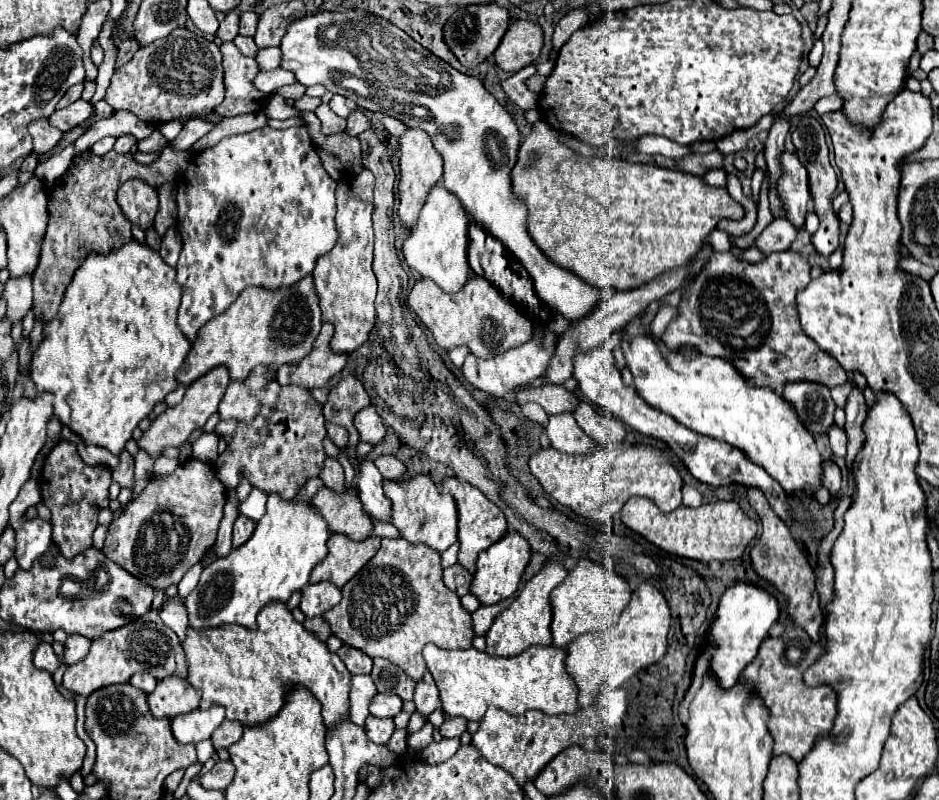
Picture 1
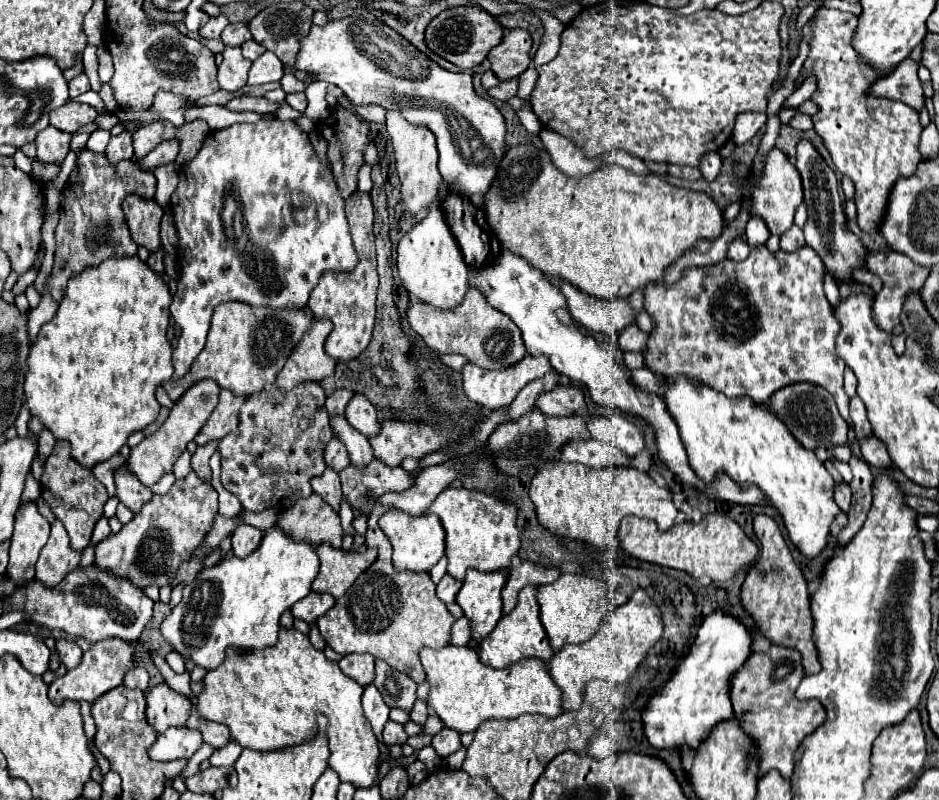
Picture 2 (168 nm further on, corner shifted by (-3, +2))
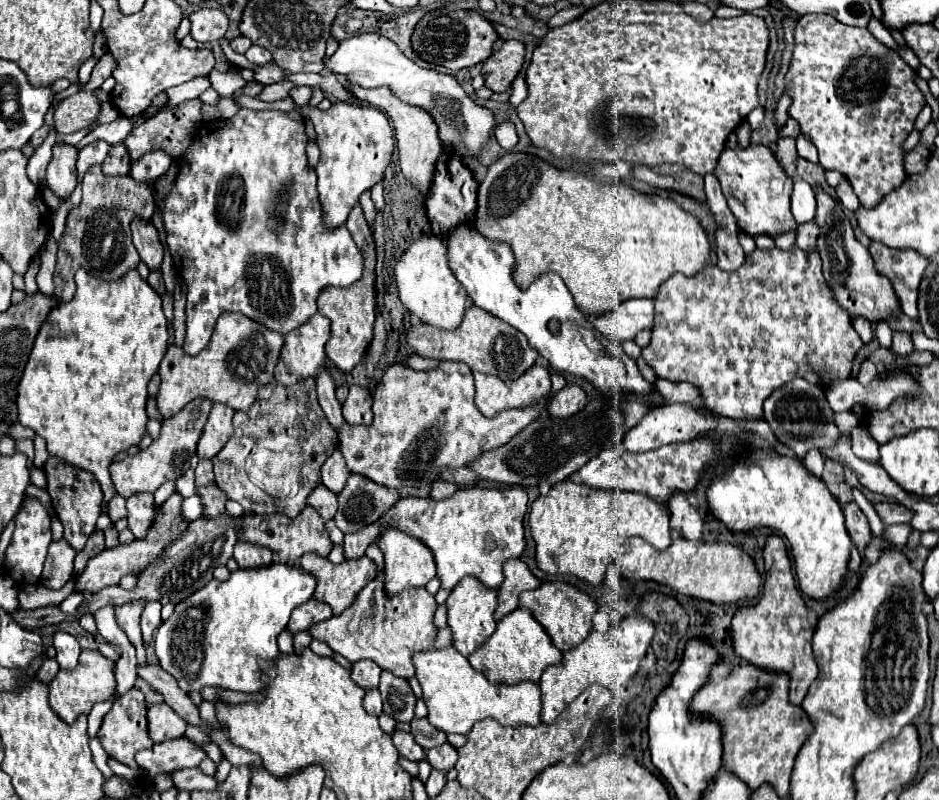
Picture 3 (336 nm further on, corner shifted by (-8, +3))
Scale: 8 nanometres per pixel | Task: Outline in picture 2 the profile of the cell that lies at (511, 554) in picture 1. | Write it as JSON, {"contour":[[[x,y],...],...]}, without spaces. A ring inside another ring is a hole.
{"contour":[[[468,570],[462,580],[462,588],[456,594],[456,604],[462,608],[464,618],[472,626],[472,640],[480,644],[498,624],[502,616],[500,590],[508,572],[478,572]]]}

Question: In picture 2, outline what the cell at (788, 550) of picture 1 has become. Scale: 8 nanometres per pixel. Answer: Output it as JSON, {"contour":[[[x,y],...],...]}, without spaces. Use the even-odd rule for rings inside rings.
{"contour":[[[760,514],[754,518],[754,534],[760,542],[760,560],[756,566],[752,566],[746,574],[746,580],[742,584],[742,596],[740,602],[744,610],[754,618],[756,628],[764,638],[768,638],[776,646],[794,648],[802,656],[804,676],[820,672],[818,652],[812,642],[812,614],[810,614],[810,598],[806,580],[792,560],[792,554],[784,542],[784,536],[778,528],[778,524],[766,516]]]}

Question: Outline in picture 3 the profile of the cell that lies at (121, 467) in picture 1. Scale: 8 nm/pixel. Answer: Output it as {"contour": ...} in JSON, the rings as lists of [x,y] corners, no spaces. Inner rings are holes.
{"contour":[[[135,493],[127,499],[129,529],[135,537],[145,537],[149,521],[153,521],[153,493]]]}

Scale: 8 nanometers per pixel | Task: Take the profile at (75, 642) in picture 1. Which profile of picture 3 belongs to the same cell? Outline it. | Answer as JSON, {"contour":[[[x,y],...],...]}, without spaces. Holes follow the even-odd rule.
{"contour":[[[57,631],[53,637],[53,645],[57,649],[57,663],[61,669],[75,669],[79,663],[79,655],[81,655],[81,647],[77,643],[77,639],[65,631]]]}

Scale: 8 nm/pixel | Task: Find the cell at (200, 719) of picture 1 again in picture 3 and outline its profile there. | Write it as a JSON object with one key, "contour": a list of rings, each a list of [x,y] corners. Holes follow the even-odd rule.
{"contour":[[[177,737],[137,753],[135,761],[139,763],[139,767],[145,769],[147,775],[153,777],[157,773],[171,773],[175,769],[197,767],[205,757],[207,753],[201,747],[197,747],[191,739]]]}

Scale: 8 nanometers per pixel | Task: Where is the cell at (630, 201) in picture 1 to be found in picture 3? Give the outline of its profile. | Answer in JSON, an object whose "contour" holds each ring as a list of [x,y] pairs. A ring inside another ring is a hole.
{"contour":[[[509,151],[507,155],[503,155],[501,159],[497,159],[493,165],[489,165],[489,171],[487,171],[487,177],[483,179],[483,183],[479,185],[479,205],[477,205],[477,221],[475,221],[475,229],[491,239],[491,241],[503,241],[503,243],[509,243],[515,257],[517,257],[517,273],[515,273],[515,281],[519,285],[523,283],[531,283],[535,281],[539,275],[547,273],[547,271],[553,271],[553,273],[559,273],[567,285],[567,289],[571,291],[577,307],[587,313],[587,315],[601,315],[609,309],[615,309],[621,301],[627,301],[627,299],[633,299],[633,297],[653,297],[659,289],[659,285],[663,281],[667,281],[673,273],[685,273],[685,275],[693,275],[693,273],[699,273],[707,261],[709,261],[709,255],[711,255],[711,243],[709,243],[709,235],[705,231],[705,227],[701,225],[701,221],[685,211],[681,205],[677,205],[673,199],[665,199],[665,197],[659,197],[659,195],[645,195],[645,193],[639,193],[637,189],[633,189],[631,185],[603,185],[603,183],[597,183],[593,179],[587,179],[583,173],[577,173],[577,171],[571,171],[571,169],[557,169],[553,165],[549,165],[547,161],[535,157],[535,155],[529,155],[529,153],[515,153],[515,151]]]}

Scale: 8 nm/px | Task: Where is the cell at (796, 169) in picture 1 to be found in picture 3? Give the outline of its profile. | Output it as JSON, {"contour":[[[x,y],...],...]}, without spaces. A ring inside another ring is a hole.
{"contour":[[[749,145],[747,149],[727,147],[719,157],[715,175],[721,181],[729,209],[737,217],[737,225],[741,231],[749,235],[765,233],[769,237],[777,237],[779,233],[787,233],[797,227],[789,207],[793,179],[785,173],[779,159],[769,147],[763,145]]]}

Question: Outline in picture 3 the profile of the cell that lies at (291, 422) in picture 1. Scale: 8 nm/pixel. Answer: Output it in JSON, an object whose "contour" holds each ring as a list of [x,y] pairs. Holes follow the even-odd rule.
{"contour":[[[307,377],[293,387],[283,387],[277,381],[263,385],[251,409],[235,413],[233,426],[235,433],[211,459],[219,489],[223,489],[229,499],[241,503],[247,513],[283,513],[295,517],[307,505],[311,489],[319,485],[321,465],[339,445],[337,431],[329,425],[323,409],[319,407],[315,379]],[[239,415],[245,417],[240,418]],[[291,443],[295,443],[295,453],[299,457],[293,457],[287,449]],[[273,471],[283,471],[283,477],[273,479]]]}

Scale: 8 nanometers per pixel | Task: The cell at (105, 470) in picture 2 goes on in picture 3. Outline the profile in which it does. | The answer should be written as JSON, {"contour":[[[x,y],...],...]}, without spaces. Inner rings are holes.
{"contour":[[[115,493],[115,497],[109,501],[109,505],[107,505],[107,513],[109,513],[109,517],[111,517],[113,521],[117,521],[117,519],[121,519],[121,517],[127,515],[125,499],[123,499],[119,493]]]}

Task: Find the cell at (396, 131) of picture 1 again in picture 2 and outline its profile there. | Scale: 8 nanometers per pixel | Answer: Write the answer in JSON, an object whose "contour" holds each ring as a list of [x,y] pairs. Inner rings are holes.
{"contour":[[[354,106],[358,116],[366,122],[384,122],[384,108],[382,106]]]}

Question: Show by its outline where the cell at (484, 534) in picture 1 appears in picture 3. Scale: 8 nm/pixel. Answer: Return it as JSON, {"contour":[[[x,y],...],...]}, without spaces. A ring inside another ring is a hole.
{"contour":[[[465,487],[465,489],[457,489],[451,497],[441,499],[441,501],[435,501],[429,497],[405,497],[401,501],[397,501],[397,505],[379,523],[367,525],[365,529],[361,529],[357,533],[345,535],[343,549],[345,549],[347,559],[357,559],[357,557],[365,555],[367,545],[379,539],[379,525],[383,521],[389,521],[389,525],[399,527],[399,529],[407,531],[409,535],[421,537],[421,541],[425,541],[425,545],[429,545],[429,549],[433,549],[433,555],[437,561],[437,577],[441,579],[441,587],[453,589],[467,575],[477,577],[487,587],[499,587],[503,577],[505,577],[503,575],[503,563],[507,559],[521,557],[521,553],[527,547],[525,529],[523,529],[525,513],[527,513],[527,493],[521,487],[511,487],[511,489]]]}

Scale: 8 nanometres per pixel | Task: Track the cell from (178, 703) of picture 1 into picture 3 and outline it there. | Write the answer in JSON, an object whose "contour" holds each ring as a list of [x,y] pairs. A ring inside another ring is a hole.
{"contour":[[[165,703],[151,705],[147,721],[149,721],[149,735],[155,743],[181,737],[187,729],[187,723],[181,717],[177,717],[177,713]]]}

